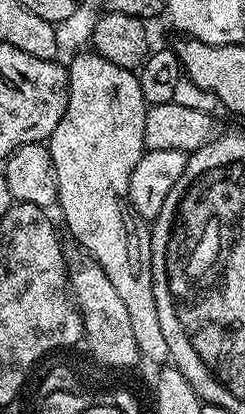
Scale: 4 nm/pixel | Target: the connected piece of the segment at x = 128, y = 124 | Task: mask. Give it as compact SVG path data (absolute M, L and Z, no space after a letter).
M82 50L70 59L67 71L67 110L47 141L57 179L57 204L70 234L89 251L88 259L107 274L107 282L115 286L131 318L138 353L161 366L169 360L169 351L159 327L159 310L155 310L151 228L129 201L131 170L147 150L144 144L147 105L141 81L136 71L115 66L115 62L107 62L107 58L92 50Z

